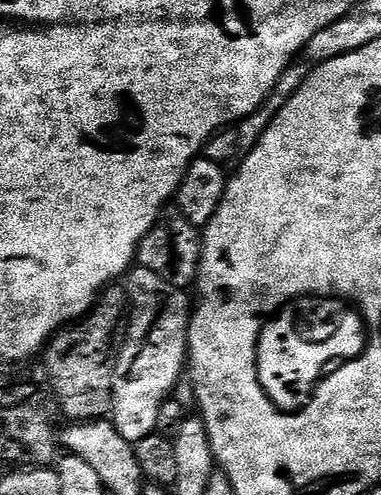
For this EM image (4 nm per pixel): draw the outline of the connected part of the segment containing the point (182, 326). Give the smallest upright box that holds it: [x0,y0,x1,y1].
[111,281,194,444]

